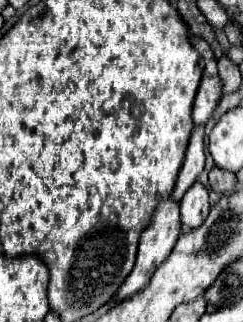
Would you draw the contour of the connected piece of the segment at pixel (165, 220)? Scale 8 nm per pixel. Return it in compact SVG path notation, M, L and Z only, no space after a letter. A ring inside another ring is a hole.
M167 198L167 200L161 200L161 204L157 206L155 214L153 214L153 220L151 224L147 226L147 230L141 234L141 240L139 240L139 250L137 250L137 262L135 262L135 268L131 270L131 274L127 276L127 280L123 282L123 286L119 288L115 300L125 300L127 296L135 294L139 288L143 288L151 276L155 274L155 270L167 260L167 256L171 254L177 238L181 234L181 216L179 216L179 202L175 202L173 198Z

